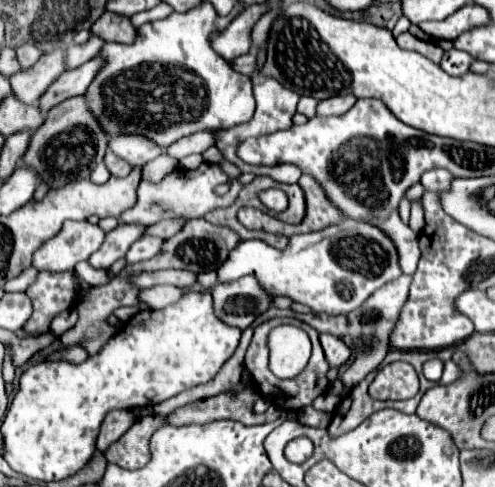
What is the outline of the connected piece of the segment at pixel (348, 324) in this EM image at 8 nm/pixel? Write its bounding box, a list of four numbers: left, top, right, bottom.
[296,276,412,386]

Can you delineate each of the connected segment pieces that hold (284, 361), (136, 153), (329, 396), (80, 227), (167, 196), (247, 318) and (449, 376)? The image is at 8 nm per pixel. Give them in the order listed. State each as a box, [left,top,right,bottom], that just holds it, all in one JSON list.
[[268,326,310,378],[110,134,162,166],[313,393,341,414],[32,222,106,272],[120,162,244,226],[212,276,274,330],[436,358,462,384]]

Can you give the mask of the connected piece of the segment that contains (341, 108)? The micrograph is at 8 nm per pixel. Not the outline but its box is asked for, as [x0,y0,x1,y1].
[316,96,356,116]

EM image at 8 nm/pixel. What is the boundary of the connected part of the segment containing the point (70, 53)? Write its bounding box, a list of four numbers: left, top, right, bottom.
[66,34,106,68]

